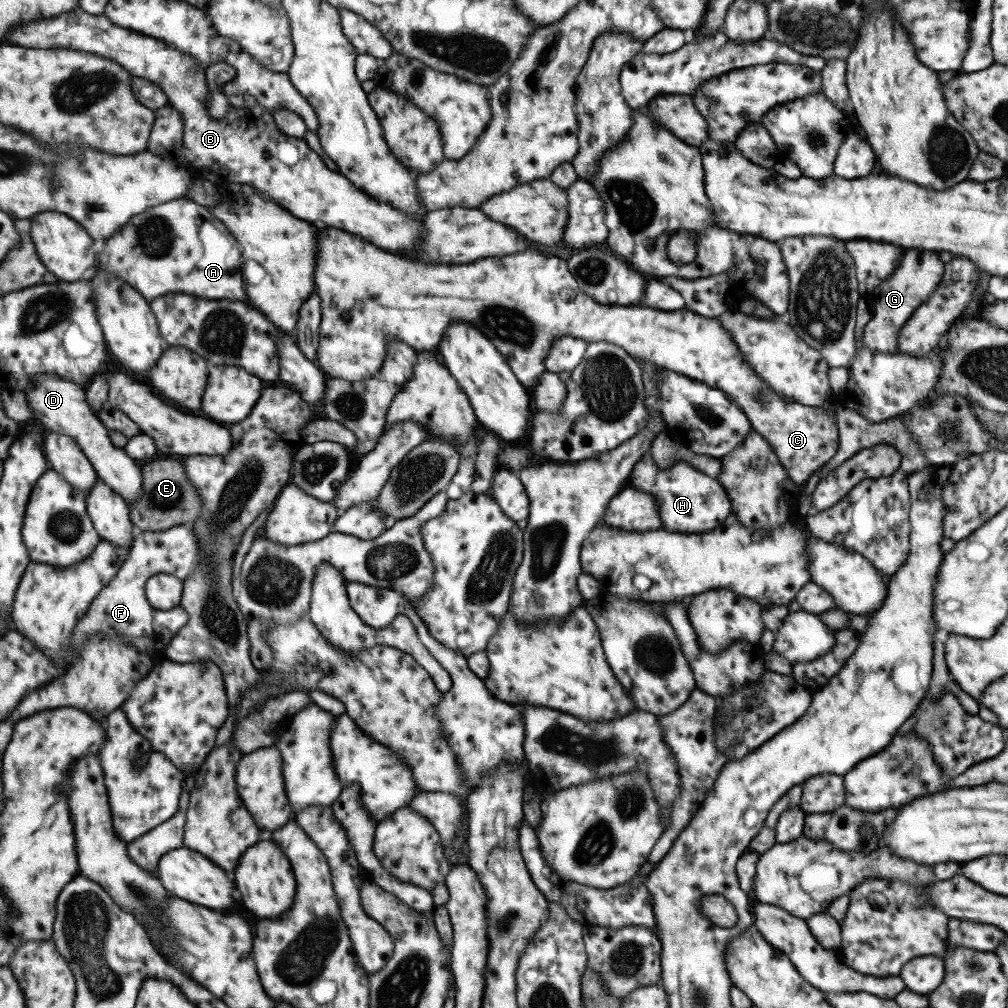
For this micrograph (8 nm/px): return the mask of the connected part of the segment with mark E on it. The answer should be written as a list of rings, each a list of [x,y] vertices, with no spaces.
[[[170,458],[142,462],[142,489],[137,499],[128,506],[129,517],[135,530],[161,532],[168,528],[189,524],[199,517],[200,494],[190,483],[183,462]]]

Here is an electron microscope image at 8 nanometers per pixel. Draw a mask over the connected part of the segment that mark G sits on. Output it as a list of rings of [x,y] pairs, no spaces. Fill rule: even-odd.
[[[905,249],[899,264],[886,279],[870,293],[865,295],[869,303],[870,319],[862,330],[862,342],[867,348],[875,352],[895,353],[899,329],[906,324],[906,320],[913,311],[927,300],[932,290],[939,284],[943,274],[943,263],[938,259],[938,253],[923,249]]]

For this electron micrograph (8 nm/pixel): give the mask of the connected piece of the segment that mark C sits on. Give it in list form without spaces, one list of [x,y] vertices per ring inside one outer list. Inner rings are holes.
[[[320,225],[318,235],[316,236],[316,263],[314,268],[314,291],[320,298],[321,312],[320,321],[318,324],[318,339],[316,348],[316,366],[325,377],[334,377],[343,381],[355,382],[355,380],[365,380],[368,377],[377,375],[381,364],[383,363],[384,356],[386,355],[386,344],[390,340],[400,340],[403,344],[410,346],[414,351],[419,350],[433,350],[440,343],[443,338],[444,328],[447,328],[451,322],[464,322],[470,324],[473,328],[477,328],[478,331],[495,346],[495,350],[499,352],[501,356],[506,360],[506,364],[511,369],[511,373],[517,378],[517,381],[523,388],[531,389],[538,383],[539,376],[545,372],[543,370],[543,359],[549,352],[550,346],[554,340],[561,338],[562,336],[572,336],[573,338],[580,338],[587,343],[603,341],[615,346],[621,347],[627,354],[633,358],[637,363],[639,360],[646,360],[647,363],[652,363],[659,369],[667,369],[670,372],[675,372],[685,376],[687,379],[695,380],[697,382],[704,383],[708,388],[713,388],[723,392],[731,403],[734,403],[747,417],[749,424],[756,435],[761,436],[771,449],[775,451],[779,462],[783,465],[785,472],[789,479],[791,479],[796,485],[800,485],[813,471],[816,471],[822,467],[834,454],[838,448],[838,434],[836,431],[836,421],[833,415],[829,415],[822,406],[811,407],[801,404],[797,404],[794,401],[787,401],[783,399],[781,395],[777,395],[765,382],[761,381],[753,370],[749,369],[749,365],[742,360],[740,350],[734,343],[730,334],[719,324],[718,319],[707,318],[705,316],[699,316],[694,312],[691,312],[685,308],[680,308],[675,311],[658,311],[649,307],[643,307],[639,304],[631,306],[619,306],[619,305],[604,305],[595,302],[587,293],[581,292],[576,285],[575,279],[568,271],[566,262],[559,260],[559,258],[545,258],[545,256],[539,256],[535,254],[533,250],[524,250],[516,252],[503,258],[483,258],[483,260],[475,260],[467,264],[423,264],[420,260],[406,258],[405,256],[383,251],[377,248],[374,244],[360,239],[355,234],[348,233],[347,231],[340,231],[338,228],[327,227]]]

